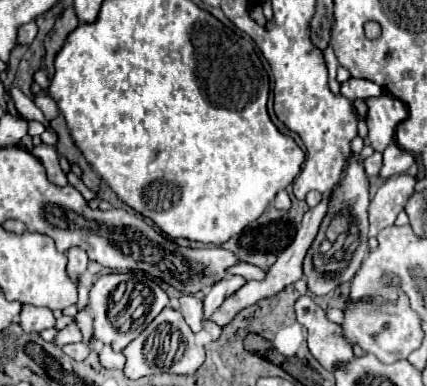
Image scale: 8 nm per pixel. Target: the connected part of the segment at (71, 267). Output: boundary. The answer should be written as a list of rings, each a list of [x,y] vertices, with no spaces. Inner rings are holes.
[[[71,247],[67,251],[67,257],[69,257],[69,265],[67,265],[67,271],[71,271],[71,277],[81,277],[87,269],[87,253],[81,249],[81,247]]]

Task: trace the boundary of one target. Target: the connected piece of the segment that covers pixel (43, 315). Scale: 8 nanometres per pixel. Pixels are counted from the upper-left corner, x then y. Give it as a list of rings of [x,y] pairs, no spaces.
[[[23,305],[23,311],[19,315],[19,325],[27,333],[41,333],[43,329],[55,327],[55,317],[51,309],[45,307],[33,307],[33,305]]]

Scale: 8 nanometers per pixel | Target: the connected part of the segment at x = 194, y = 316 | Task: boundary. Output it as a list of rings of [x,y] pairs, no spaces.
[[[181,295],[179,297],[181,303],[181,315],[187,321],[187,325],[191,327],[193,333],[199,333],[203,327],[203,305],[195,295]]]

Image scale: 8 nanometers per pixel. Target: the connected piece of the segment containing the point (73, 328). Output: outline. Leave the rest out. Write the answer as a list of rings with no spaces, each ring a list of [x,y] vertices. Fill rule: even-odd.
[[[77,323],[67,325],[63,331],[59,331],[59,335],[57,335],[57,339],[55,339],[55,343],[57,343],[59,347],[63,347],[63,345],[67,345],[67,343],[77,343],[77,341],[81,341],[81,331],[79,331]]]

